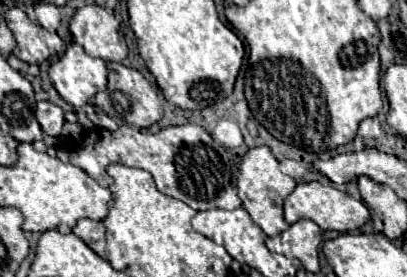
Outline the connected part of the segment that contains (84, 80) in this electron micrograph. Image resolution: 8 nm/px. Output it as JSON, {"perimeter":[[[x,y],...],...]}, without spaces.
{"perimeter":[[[71,44],[65,54],[51,64],[49,78],[65,102],[83,106],[107,88],[107,66],[101,58],[89,56],[79,44]]]}

